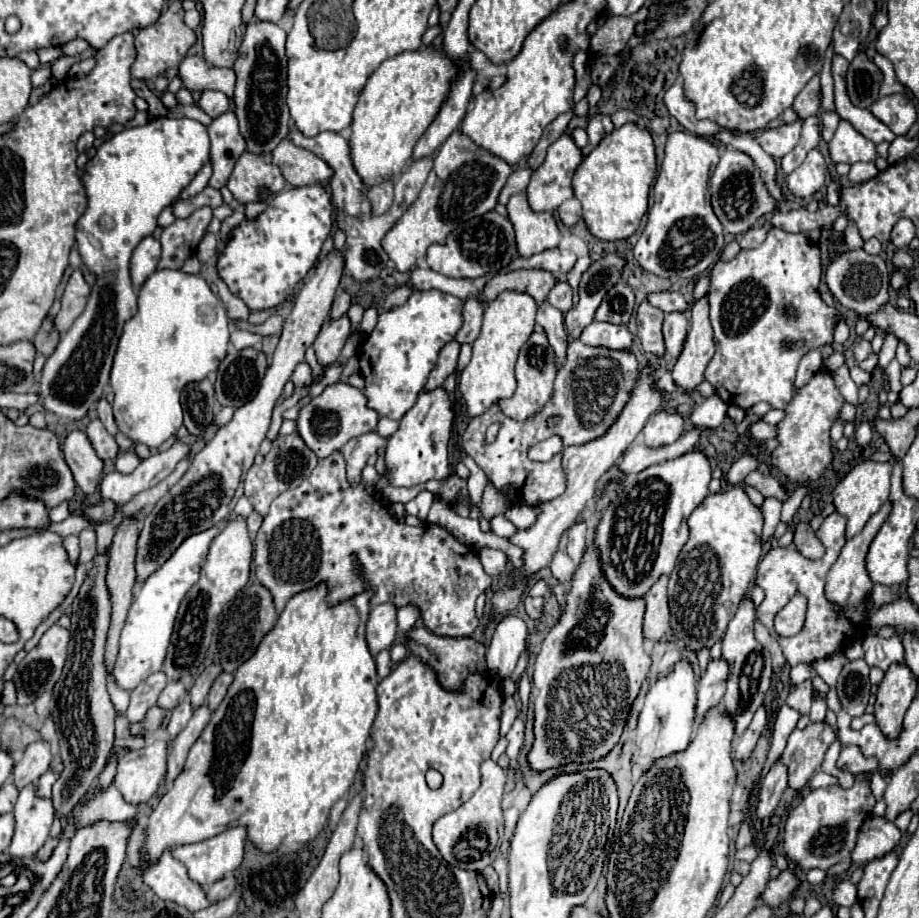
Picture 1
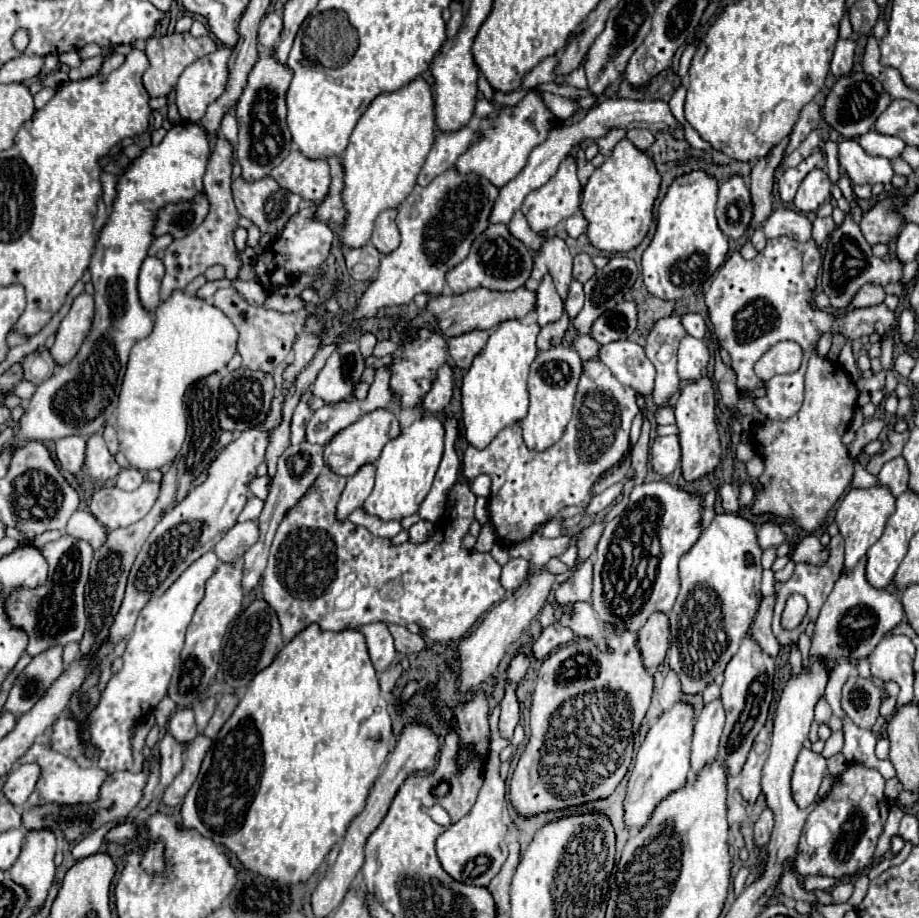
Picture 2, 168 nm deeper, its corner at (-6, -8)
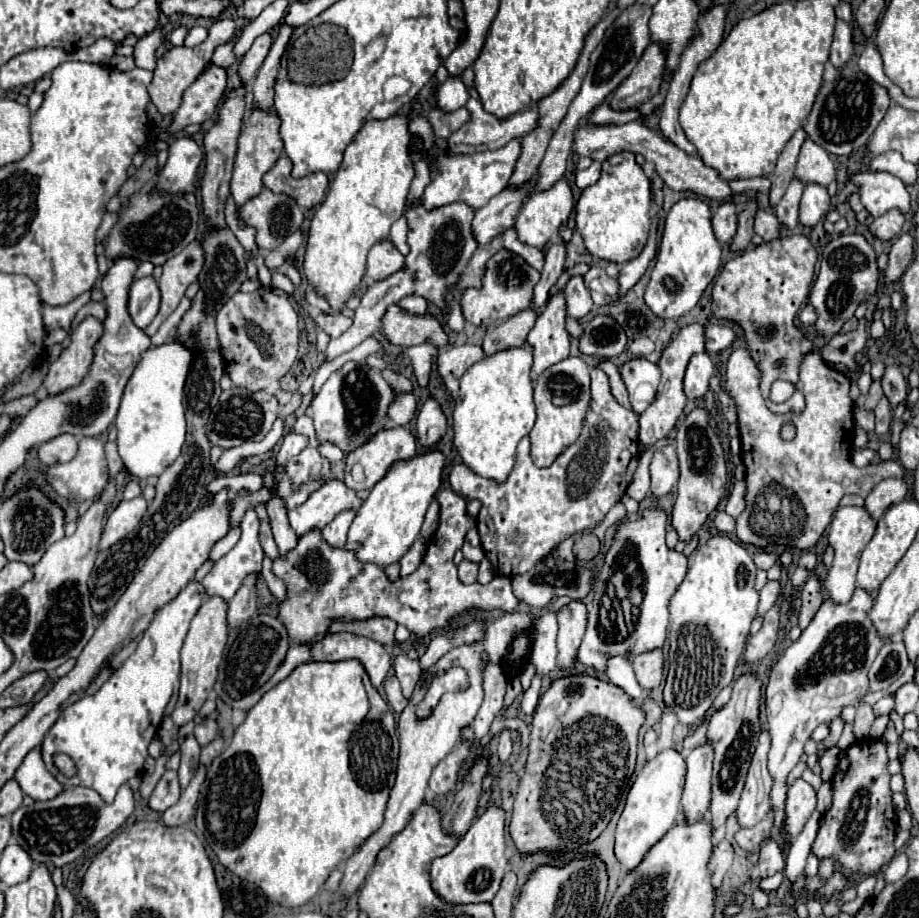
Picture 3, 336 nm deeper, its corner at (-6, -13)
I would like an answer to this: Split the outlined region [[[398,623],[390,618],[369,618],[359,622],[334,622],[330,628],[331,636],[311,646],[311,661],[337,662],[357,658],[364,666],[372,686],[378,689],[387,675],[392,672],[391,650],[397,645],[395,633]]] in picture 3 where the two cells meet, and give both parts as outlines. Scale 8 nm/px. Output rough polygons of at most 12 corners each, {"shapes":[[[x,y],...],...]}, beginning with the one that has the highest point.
{"shapes":[[[390,618],[334,622],[330,633],[350,632],[397,645],[398,623]],[[350,632],[311,646],[311,661],[357,658],[378,689],[392,672],[391,650]]]}

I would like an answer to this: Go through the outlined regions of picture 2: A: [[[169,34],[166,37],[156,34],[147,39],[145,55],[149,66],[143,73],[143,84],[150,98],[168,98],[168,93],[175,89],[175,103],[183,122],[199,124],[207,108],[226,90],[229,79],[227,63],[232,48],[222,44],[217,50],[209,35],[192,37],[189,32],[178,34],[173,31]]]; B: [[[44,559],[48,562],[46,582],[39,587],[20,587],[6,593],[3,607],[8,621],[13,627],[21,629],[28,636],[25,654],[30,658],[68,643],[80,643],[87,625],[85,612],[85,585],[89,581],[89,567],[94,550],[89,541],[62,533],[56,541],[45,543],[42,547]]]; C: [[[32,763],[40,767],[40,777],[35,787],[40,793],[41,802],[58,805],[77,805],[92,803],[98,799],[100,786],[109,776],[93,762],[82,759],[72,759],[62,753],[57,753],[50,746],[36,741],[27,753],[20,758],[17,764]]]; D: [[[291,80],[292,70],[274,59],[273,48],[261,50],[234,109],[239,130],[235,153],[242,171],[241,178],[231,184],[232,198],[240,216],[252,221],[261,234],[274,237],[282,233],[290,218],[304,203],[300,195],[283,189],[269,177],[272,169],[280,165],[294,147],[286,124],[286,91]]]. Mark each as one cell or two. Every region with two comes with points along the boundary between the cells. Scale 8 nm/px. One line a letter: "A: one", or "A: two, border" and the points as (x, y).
A: two, border (216, 50), (194, 60), (179, 75), (175, 88)
B: one
C: one
D: two, border (268, 176), (266, 175), (250, 182), (240, 178)

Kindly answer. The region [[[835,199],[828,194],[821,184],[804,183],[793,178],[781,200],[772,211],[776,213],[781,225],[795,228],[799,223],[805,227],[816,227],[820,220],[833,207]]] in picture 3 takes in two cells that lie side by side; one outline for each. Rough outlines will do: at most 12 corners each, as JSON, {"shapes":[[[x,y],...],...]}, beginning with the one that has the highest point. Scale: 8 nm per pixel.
{"shapes":[[[793,178],[772,211],[781,225],[799,224],[805,183]],[[805,183],[799,223],[816,227],[835,199],[821,184]]]}

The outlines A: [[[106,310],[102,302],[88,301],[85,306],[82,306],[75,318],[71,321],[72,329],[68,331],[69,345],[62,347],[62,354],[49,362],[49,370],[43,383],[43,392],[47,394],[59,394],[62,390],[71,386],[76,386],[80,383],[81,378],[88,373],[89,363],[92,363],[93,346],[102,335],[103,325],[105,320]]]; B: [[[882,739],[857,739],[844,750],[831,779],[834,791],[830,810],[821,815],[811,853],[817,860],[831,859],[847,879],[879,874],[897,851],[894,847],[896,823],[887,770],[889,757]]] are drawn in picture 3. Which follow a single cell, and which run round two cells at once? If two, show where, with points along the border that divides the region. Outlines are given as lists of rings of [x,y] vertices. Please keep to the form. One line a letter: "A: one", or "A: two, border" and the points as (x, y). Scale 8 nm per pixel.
A: two, border (101, 321), (89, 314), (72, 328)
B: one

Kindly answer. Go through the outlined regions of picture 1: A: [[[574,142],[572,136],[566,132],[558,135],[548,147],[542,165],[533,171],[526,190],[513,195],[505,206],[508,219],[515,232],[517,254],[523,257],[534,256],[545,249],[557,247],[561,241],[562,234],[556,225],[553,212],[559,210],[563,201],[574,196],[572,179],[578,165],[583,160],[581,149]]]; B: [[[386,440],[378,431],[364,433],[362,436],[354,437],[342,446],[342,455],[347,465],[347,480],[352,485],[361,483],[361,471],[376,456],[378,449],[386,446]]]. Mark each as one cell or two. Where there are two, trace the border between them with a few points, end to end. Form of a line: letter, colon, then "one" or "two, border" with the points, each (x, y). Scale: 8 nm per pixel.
A: two, border (526, 190), (527, 203), (533, 210), (552, 212)
B: one

